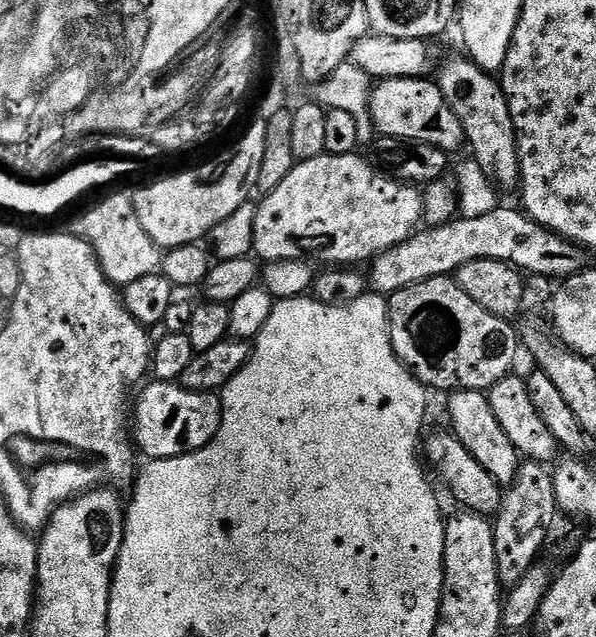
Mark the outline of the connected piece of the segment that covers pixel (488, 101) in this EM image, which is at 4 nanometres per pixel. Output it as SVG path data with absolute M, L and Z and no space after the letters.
M468 57L447 60L438 69L435 82L447 105L462 122L466 140L473 142L472 154L490 180L498 184L505 179L520 180L521 166L517 163L517 141L513 133L511 109L500 82Z

